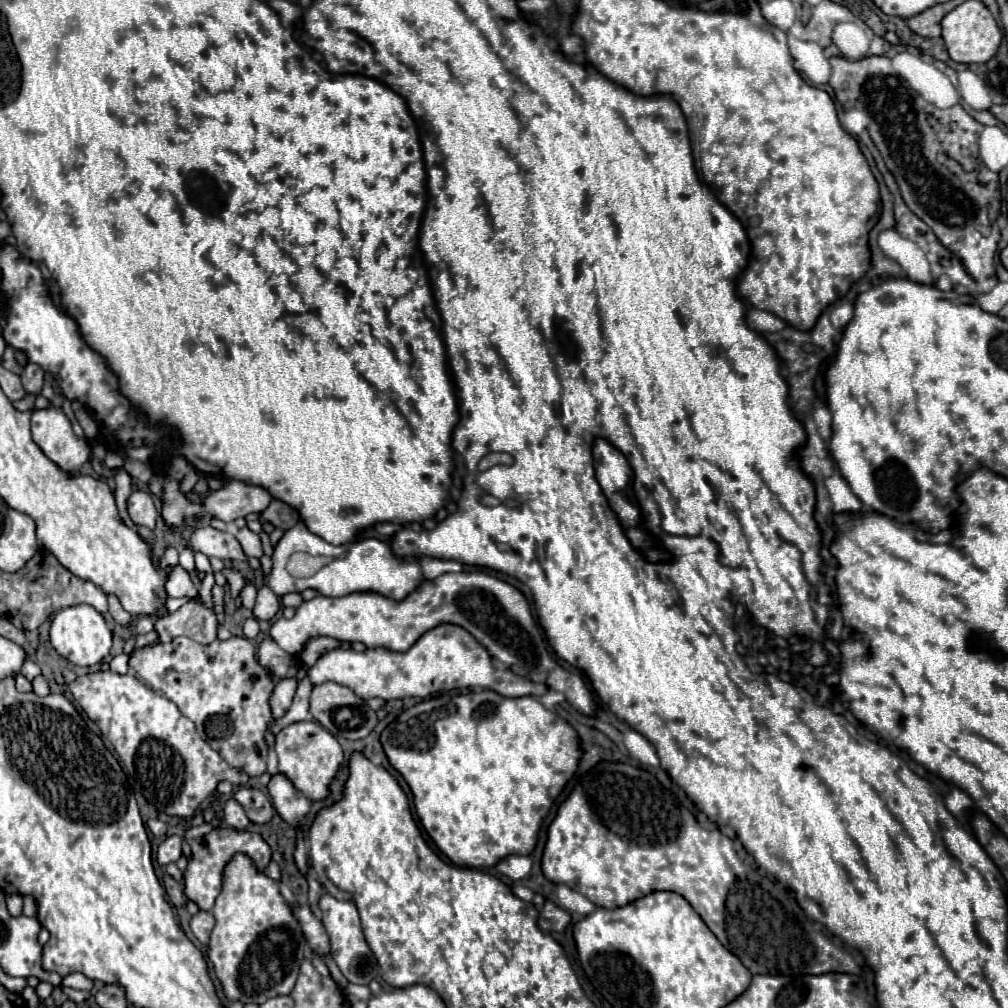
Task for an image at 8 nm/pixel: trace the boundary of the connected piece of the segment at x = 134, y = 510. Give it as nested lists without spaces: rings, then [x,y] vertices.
[[[134,491],[134,493],[128,497],[128,515],[130,515],[130,519],[132,519],[136,525],[154,529],[158,511],[156,511],[156,507],[154,507],[152,495],[146,493],[146,491]]]

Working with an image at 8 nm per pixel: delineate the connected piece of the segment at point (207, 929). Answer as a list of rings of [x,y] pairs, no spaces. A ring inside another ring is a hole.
[[[208,911],[196,913],[196,915],[190,919],[190,929],[192,929],[192,933],[196,935],[196,939],[198,939],[202,945],[208,945],[210,933],[212,933],[212,929],[214,929],[214,917],[212,917],[212,913],[208,913]]]

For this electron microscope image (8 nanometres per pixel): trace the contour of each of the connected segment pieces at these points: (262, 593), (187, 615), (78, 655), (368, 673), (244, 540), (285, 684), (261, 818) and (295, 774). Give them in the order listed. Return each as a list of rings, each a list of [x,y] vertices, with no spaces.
[[[266,585],[260,587],[256,605],[254,605],[254,617],[262,619],[262,621],[270,621],[270,619],[274,619],[278,609],[280,609],[280,599],[272,593],[272,589],[268,589]]]
[[[194,599],[182,605],[176,613],[164,617],[164,621],[154,623],[154,631],[158,633],[158,639],[152,641],[150,647],[156,647],[160,643],[170,643],[174,637],[180,635],[186,635],[196,643],[210,645],[216,639],[216,627],[218,627],[216,615]]]
[[[74,605],[54,615],[50,625],[50,643],[60,657],[68,659],[74,665],[96,665],[108,655],[112,647],[112,633],[102,613],[98,613],[92,605]]]
[[[442,623],[424,633],[406,653],[396,653],[386,647],[366,649],[362,653],[352,649],[334,649],[320,657],[320,661],[310,667],[308,677],[312,685],[334,681],[352,689],[360,699],[380,697],[388,699],[404,699],[404,697],[428,697],[438,691],[452,689],[472,689],[484,687],[492,689],[504,697],[524,697],[532,695],[534,683],[512,673],[508,667],[494,665],[488,657],[490,653],[474,639],[470,633],[458,625]]]
[[[242,527],[236,533],[236,539],[238,539],[238,543],[242,545],[242,549],[248,557],[262,557],[264,555],[260,537],[256,533],[252,533],[248,527]]]
[[[280,679],[280,681],[278,681],[278,685],[276,685],[274,693],[272,693],[272,701],[270,701],[274,719],[276,719],[276,717],[282,717],[282,715],[286,713],[286,709],[288,709],[290,703],[292,703],[292,697],[294,697],[294,693],[296,693],[296,687],[298,687],[296,679]]]
[[[248,785],[240,787],[234,793],[234,801],[240,803],[246,817],[256,825],[266,825],[274,815],[274,805],[272,805],[270,795],[262,793],[256,787],[248,787]]]
[[[300,721],[300,723],[292,723],[288,727],[284,727],[278,735],[276,735],[276,745],[274,745],[276,753],[278,753],[278,767],[280,773],[284,777],[288,777],[288,781],[300,791],[304,793],[304,797],[308,797],[310,801],[324,801],[330,795],[330,785],[334,781],[334,777],[338,775],[344,759],[344,751],[340,747],[340,743],[336,741],[336,737],[332,733],[328,733],[320,723],[316,721]]]

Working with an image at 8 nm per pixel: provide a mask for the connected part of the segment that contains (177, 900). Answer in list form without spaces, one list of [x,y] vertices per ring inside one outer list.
[[[164,875],[164,887],[166,887],[166,893],[168,893],[170,903],[176,905],[176,907],[182,907],[184,905],[184,891],[182,891],[180,883],[176,883],[172,877]]]

